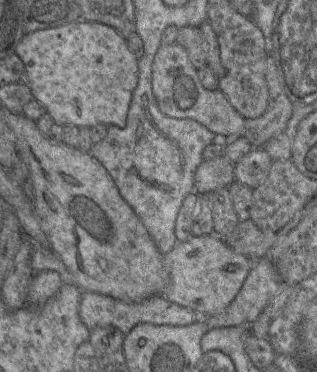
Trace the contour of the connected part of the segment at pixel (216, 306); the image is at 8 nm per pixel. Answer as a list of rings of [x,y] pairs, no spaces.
[[[215,233],[193,235],[187,241],[178,241],[169,253],[164,254],[164,259],[170,285],[163,296],[196,313],[209,316],[219,314],[231,304],[252,267],[250,258],[236,253]]]

